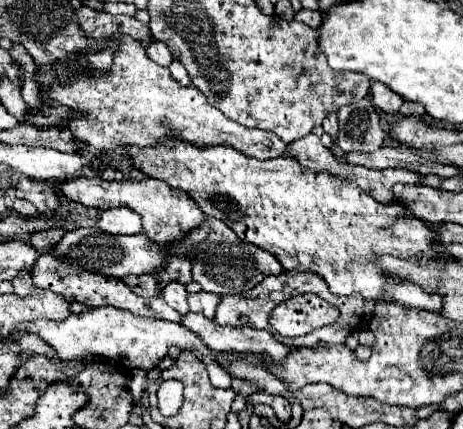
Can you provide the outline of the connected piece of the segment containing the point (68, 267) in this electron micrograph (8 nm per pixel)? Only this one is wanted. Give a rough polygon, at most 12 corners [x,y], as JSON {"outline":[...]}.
{"outline":[[53,250],[33,266],[33,284],[67,302],[111,304],[137,316],[181,322],[161,296],[141,298],[121,280],[85,272]]}

